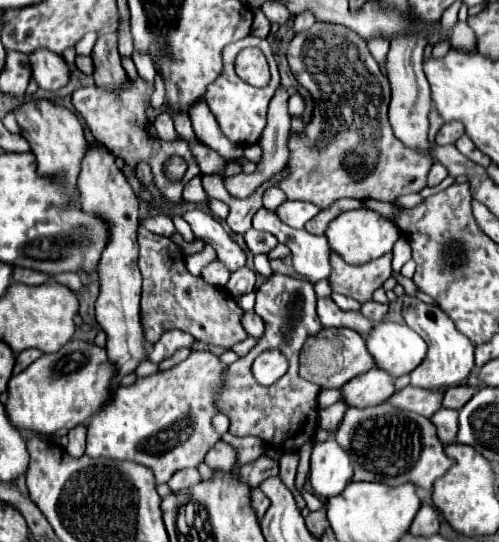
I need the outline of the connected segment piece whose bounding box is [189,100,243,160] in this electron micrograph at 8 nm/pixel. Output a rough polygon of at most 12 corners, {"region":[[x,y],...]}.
{"region":[[207,102],[191,116],[195,136],[227,160],[243,156],[215,122]]}

